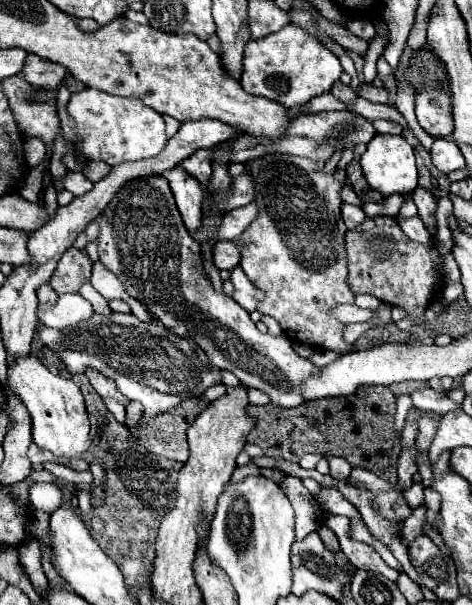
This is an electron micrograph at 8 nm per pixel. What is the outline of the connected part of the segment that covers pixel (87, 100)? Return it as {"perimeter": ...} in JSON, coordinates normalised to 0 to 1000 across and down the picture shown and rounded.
{"perimeter":[[[180,144],[176,150],[150,157],[142,183],[159,200],[159,220],[172,223],[176,256],[184,263],[222,266],[235,276],[265,266],[328,260],[354,236],[345,190],[303,174],[303,167],[290,160],[227,157],[218,150]]]}

